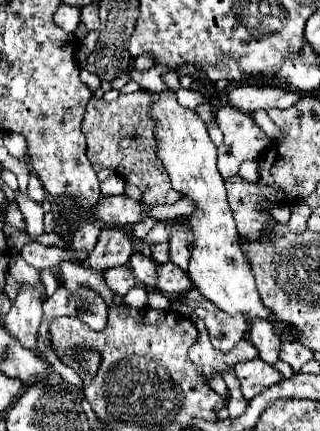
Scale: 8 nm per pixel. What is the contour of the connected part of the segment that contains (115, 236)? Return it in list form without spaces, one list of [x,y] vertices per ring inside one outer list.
[[[101,229],[97,247],[91,251],[91,255],[83,261],[87,269],[93,271],[105,271],[109,267],[125,265],[127,259],[133,253],[133,243],[121,229]]]

